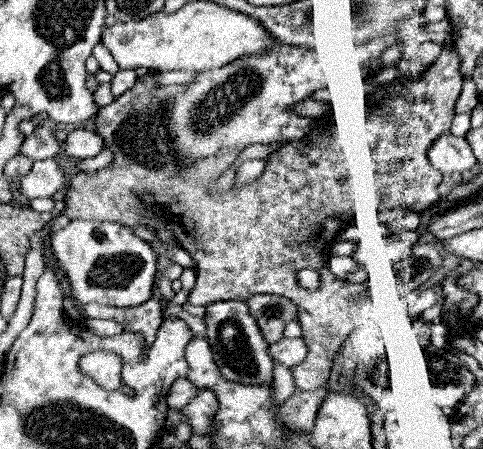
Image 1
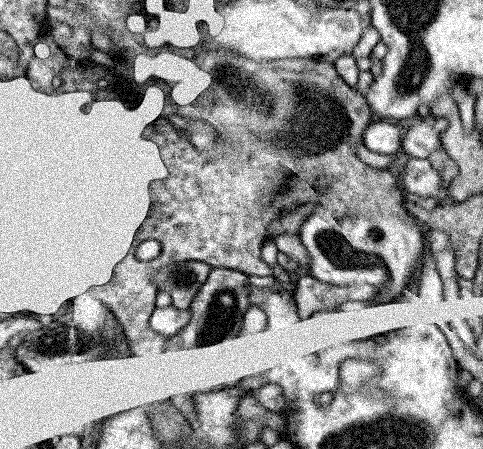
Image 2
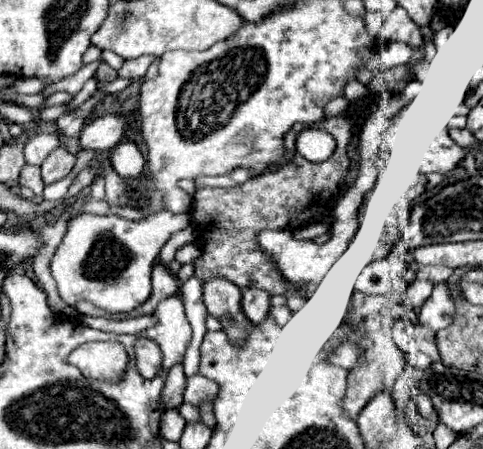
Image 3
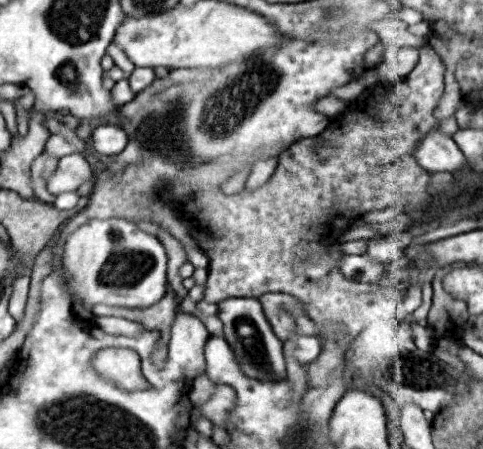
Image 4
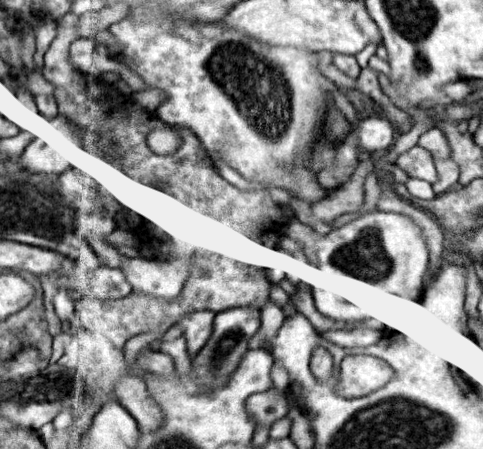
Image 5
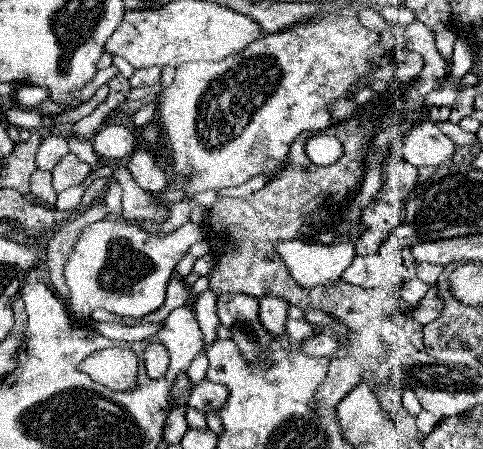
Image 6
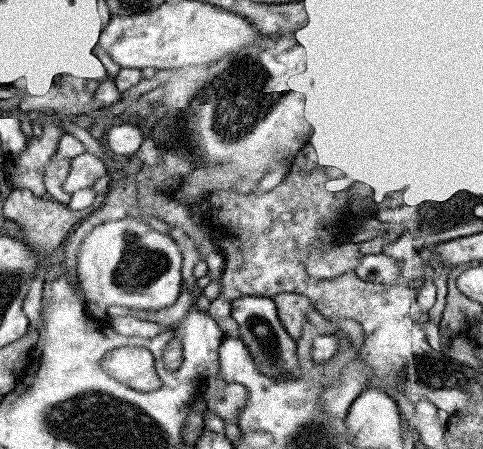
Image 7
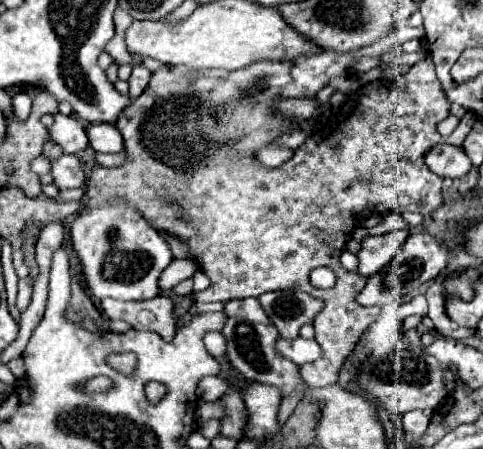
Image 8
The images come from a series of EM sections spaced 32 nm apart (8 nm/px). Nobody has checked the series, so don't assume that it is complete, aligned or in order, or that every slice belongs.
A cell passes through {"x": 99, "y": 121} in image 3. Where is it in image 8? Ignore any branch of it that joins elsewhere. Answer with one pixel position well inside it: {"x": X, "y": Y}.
{"x": 103, "y": 138}

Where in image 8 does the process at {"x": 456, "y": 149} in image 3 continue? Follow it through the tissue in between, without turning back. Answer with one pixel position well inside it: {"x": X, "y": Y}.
{"x": 450, "y": 162}

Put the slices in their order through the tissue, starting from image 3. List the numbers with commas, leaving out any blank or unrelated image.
3, 6, 5, 7, 4, 1, 2, 8

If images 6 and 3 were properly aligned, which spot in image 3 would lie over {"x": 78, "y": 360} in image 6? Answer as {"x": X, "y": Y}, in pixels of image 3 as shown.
{"x": 66, "y": 352}

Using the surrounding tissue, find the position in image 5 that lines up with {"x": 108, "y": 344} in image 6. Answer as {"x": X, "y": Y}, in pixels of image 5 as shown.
{"x": 369, "y": 352}

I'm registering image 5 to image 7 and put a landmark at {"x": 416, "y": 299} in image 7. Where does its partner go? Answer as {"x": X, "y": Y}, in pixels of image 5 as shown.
{"x": 73, "y": 312}

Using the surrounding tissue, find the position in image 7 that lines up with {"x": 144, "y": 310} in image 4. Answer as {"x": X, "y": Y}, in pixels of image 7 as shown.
{"x": 158, "y": 309}

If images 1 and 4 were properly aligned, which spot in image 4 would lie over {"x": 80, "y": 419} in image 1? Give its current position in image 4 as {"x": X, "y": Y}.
{"x": 100, "y": 416}

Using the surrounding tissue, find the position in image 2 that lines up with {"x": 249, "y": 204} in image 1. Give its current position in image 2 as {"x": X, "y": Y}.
{"x": 208, "y": 177}

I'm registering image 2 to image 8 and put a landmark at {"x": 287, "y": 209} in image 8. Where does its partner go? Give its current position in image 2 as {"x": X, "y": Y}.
{"x": 183, "y": 185}

